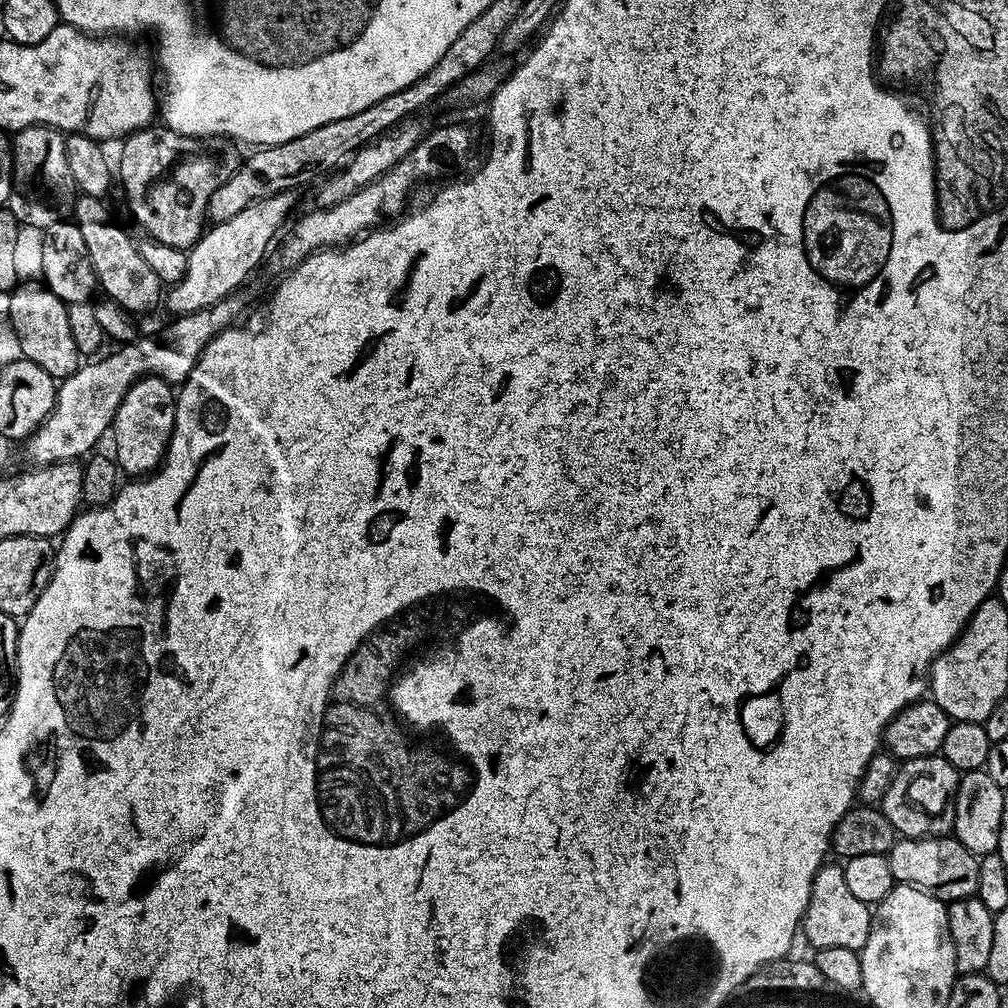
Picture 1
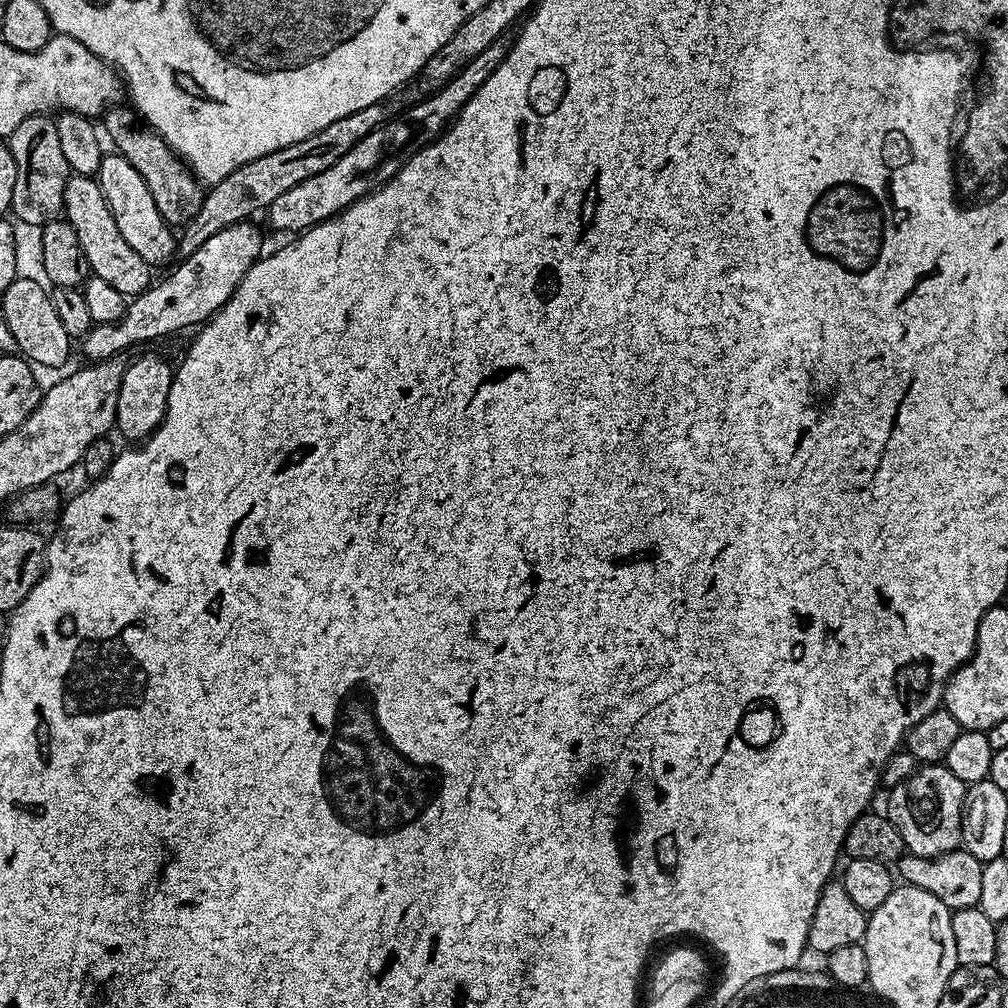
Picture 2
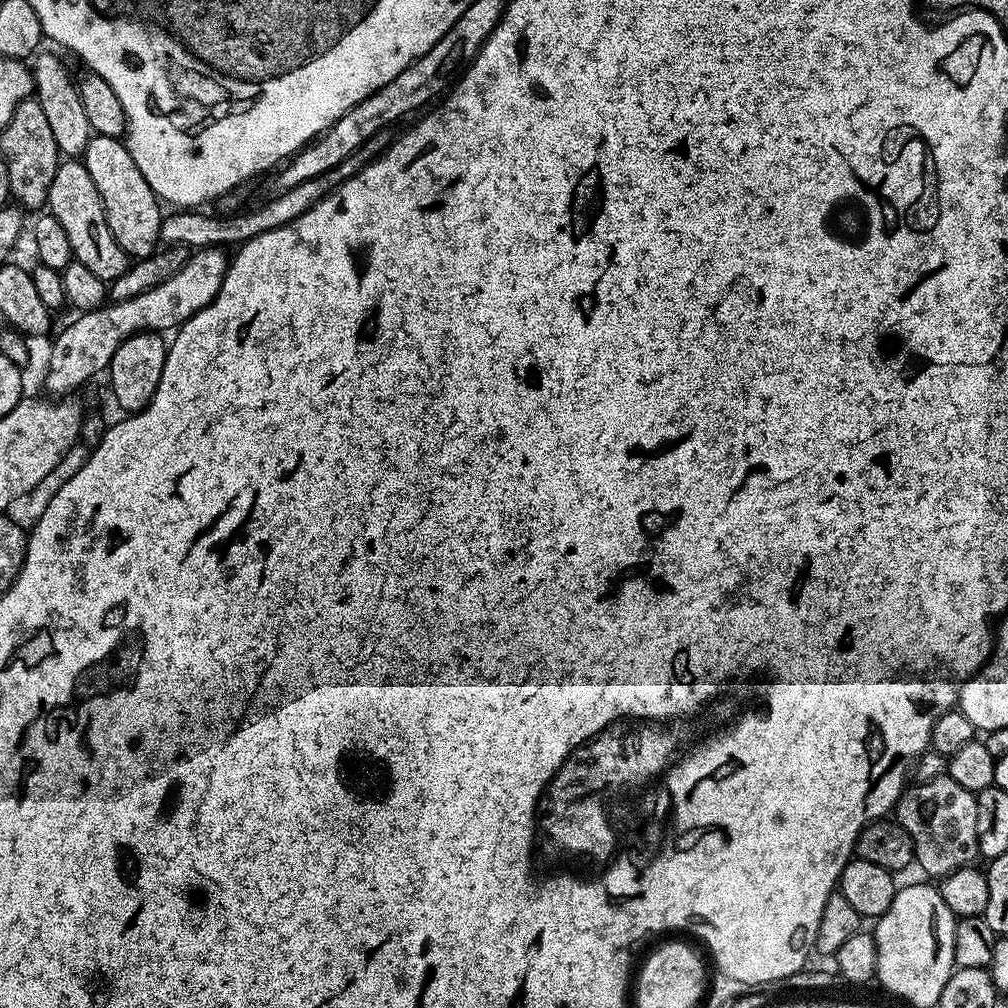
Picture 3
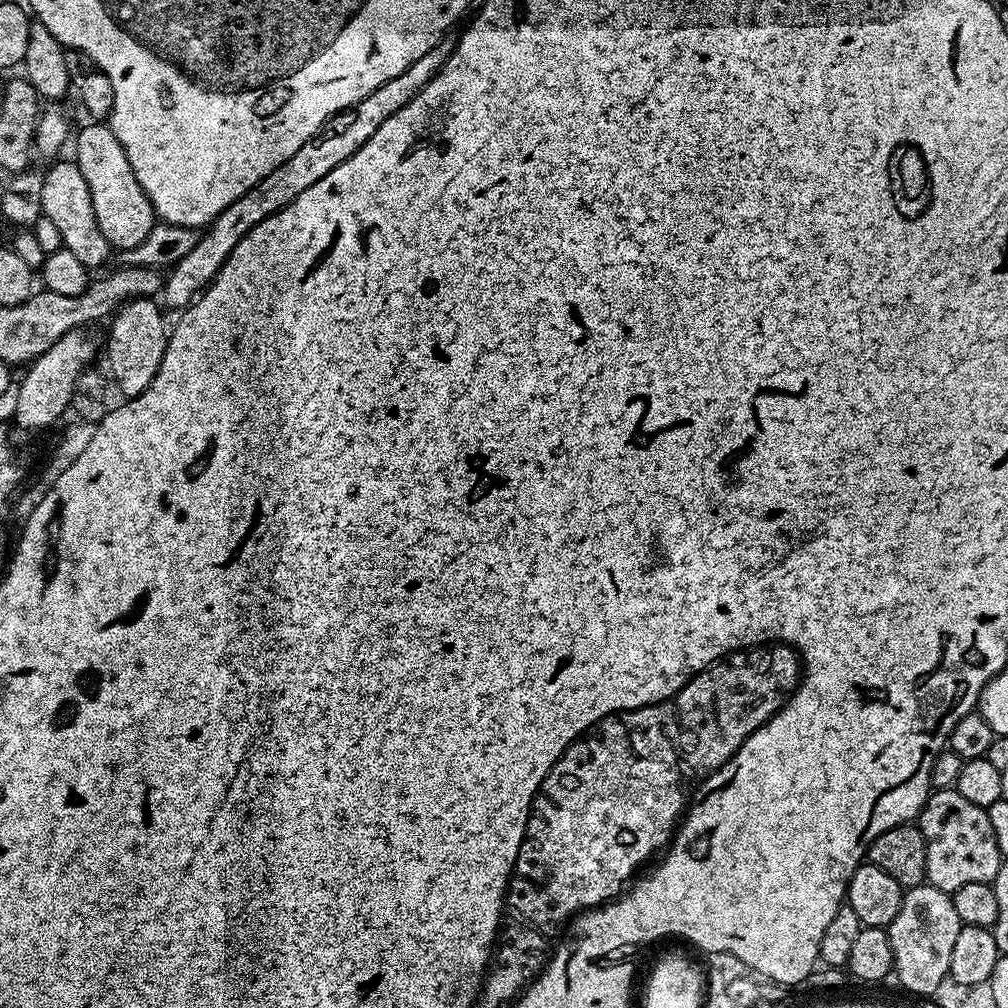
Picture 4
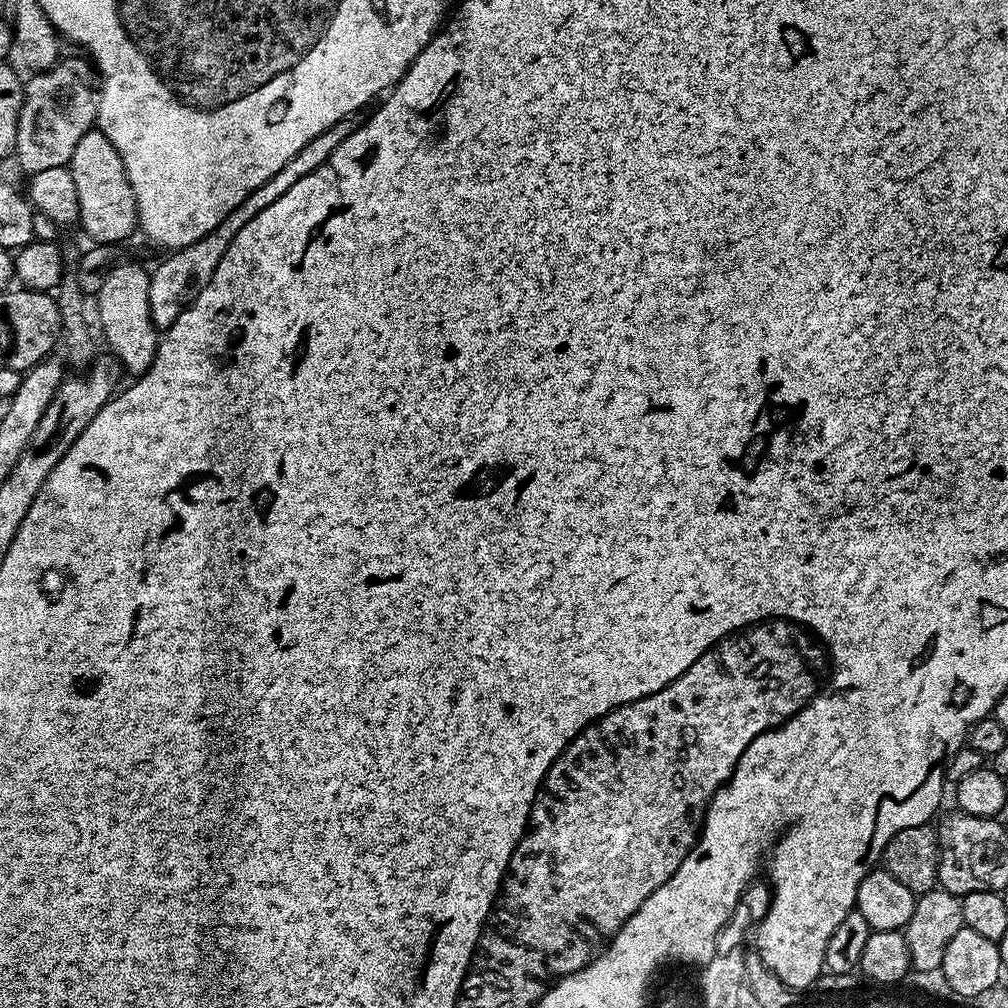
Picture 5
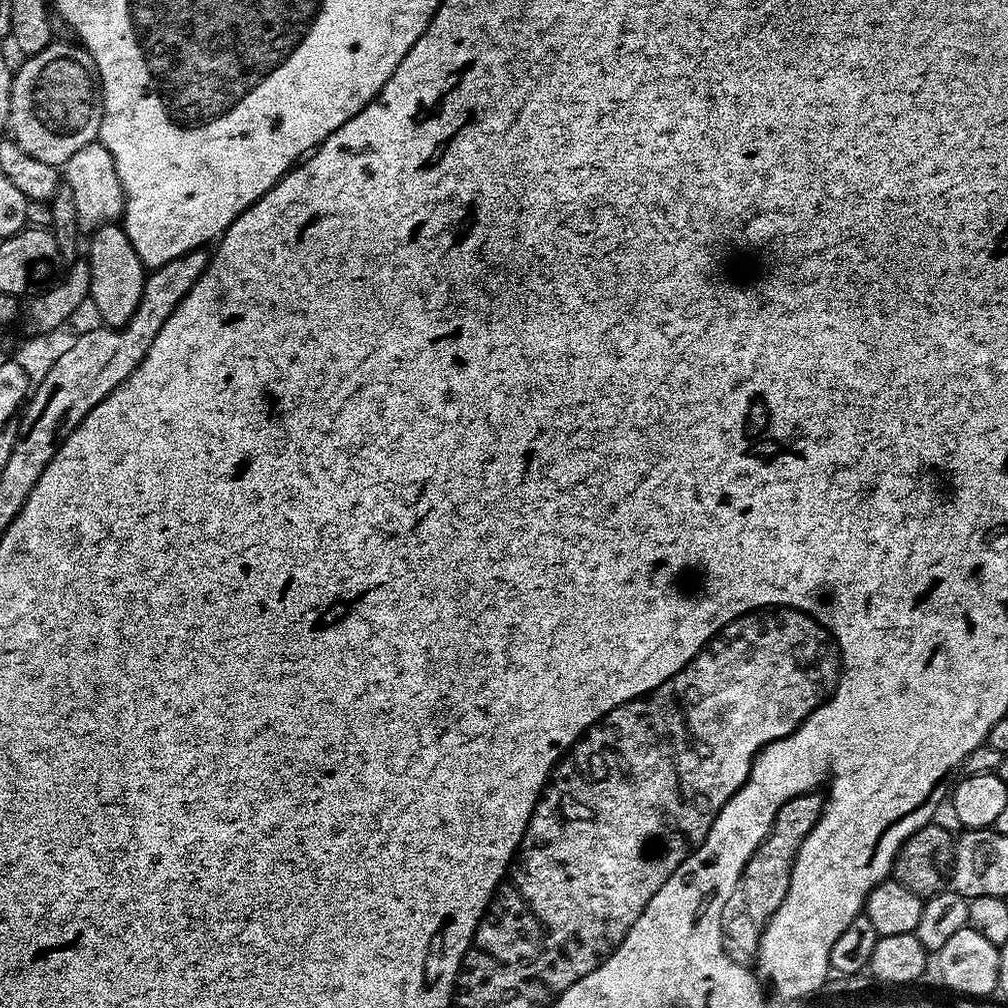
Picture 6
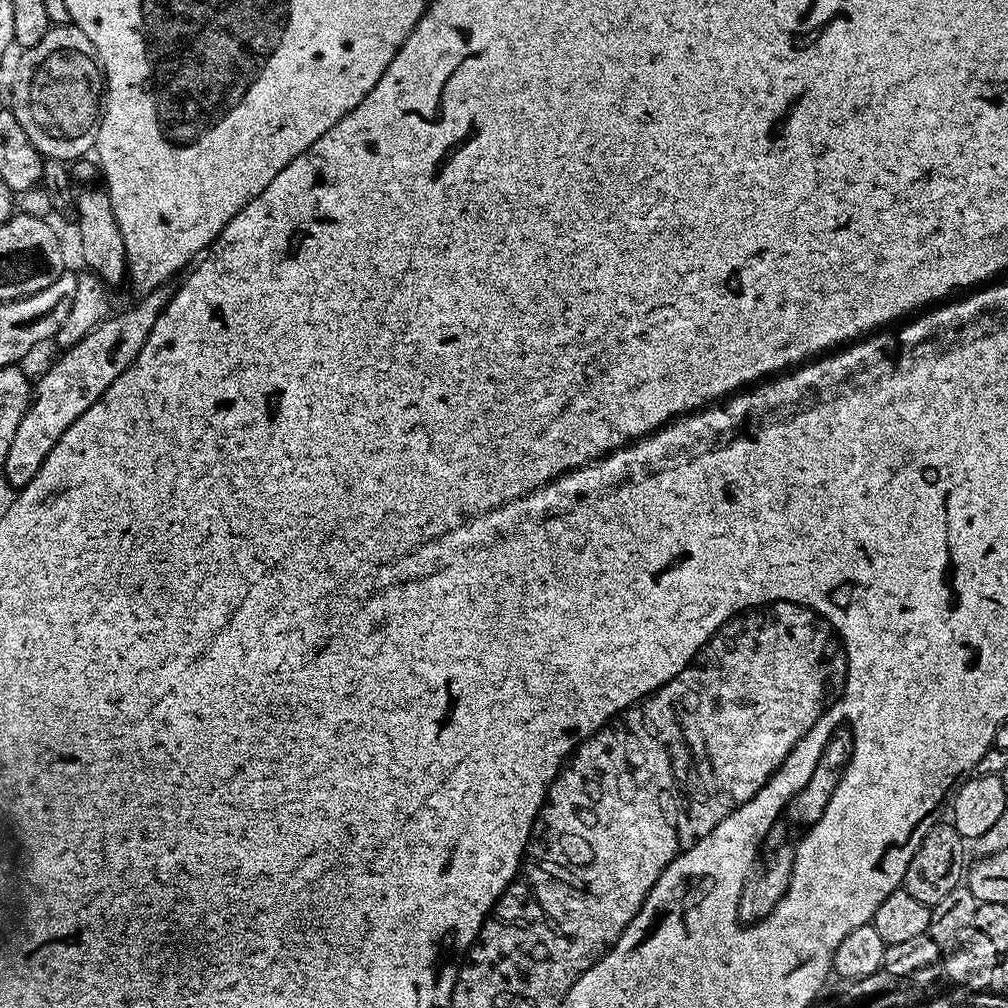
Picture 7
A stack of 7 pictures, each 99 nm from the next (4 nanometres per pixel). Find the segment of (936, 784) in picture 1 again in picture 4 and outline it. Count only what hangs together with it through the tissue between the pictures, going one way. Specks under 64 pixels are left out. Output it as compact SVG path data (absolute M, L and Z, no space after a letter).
M955 787L937 788L931 793L928 801L923 801L918 817L918 826L922 830L922 838L926 838L926 880L938 890L946 893L962 890L969 882L991 884L996 879L1002 859L998 850L998 842L994 842L994 830L990 826L990 818L986 808L974 806L974 802L962 798Z

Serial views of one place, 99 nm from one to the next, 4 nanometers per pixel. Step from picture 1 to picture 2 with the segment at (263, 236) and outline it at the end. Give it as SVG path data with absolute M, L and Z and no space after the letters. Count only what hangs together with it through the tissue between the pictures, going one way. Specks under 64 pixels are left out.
M241 222L218 230L194 254L183 257L180 265L165 280L157 279L140 296L128 300L124 317L113 324L98 324L83 338L82 347L92 362L103 362L119 357L120 352L183 328L195 329L212 319L216 312L234 294L238 282L262 255L260 232L252 222Z

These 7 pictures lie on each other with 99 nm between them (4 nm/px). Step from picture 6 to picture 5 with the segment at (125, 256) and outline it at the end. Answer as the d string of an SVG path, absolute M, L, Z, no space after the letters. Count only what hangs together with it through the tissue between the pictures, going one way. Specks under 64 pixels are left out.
M117 262L108 269L102 286L94 293L96 316L100 319L100 328L104 331L104 340L108 343L107 351L114 357L117 365L135 378L143 374L154 362L158 343L158 326L150 314L149 269L140 264Z

